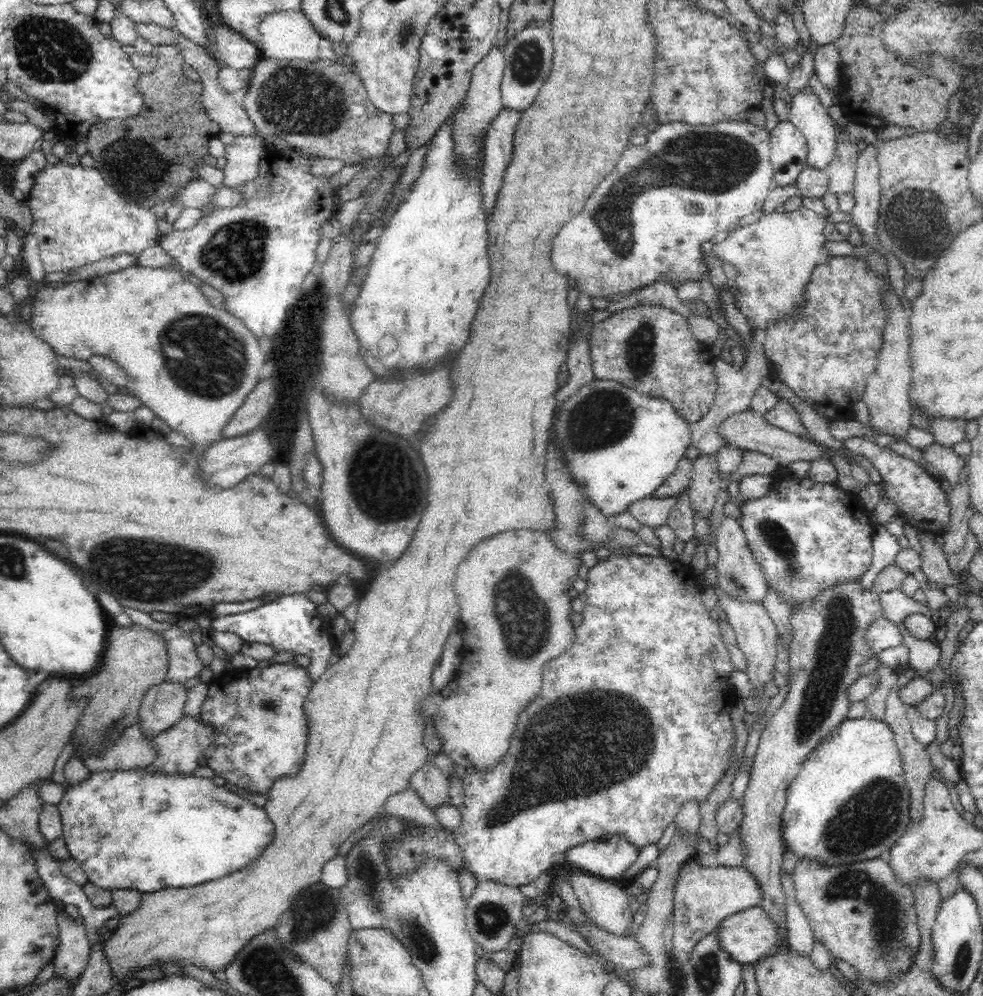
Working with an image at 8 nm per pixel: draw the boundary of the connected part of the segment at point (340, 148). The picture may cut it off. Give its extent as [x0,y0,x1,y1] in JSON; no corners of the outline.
[241,57,395,165]

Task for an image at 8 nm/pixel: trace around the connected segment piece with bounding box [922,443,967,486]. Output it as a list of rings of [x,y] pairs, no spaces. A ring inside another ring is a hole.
[[[937,443],[922,449],[922,457],[927,458],[938,475],[948,480],[951,486],[960,478],[962,468],[967,466],[966,458],[958,456],[953,448],[942,447]]]

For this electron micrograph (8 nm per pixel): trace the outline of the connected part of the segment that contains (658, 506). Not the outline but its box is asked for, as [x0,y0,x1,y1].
[628,494,680,529]

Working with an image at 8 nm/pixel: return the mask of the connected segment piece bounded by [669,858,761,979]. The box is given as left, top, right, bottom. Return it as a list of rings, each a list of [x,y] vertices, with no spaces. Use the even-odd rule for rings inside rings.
[[[688,859],[676,876],[673,889],[674,934],[669,965],[680,979],[679,969],[689,960],[694,946],[711,934],[729,915],[760,906],[761,890],[743,864],[732,867],[706,867]]]

